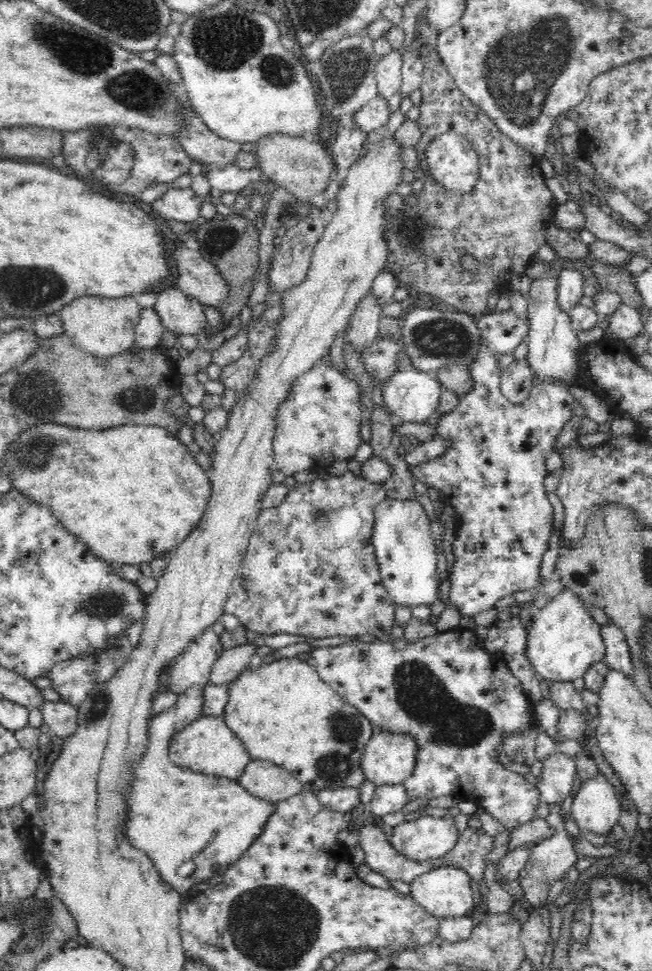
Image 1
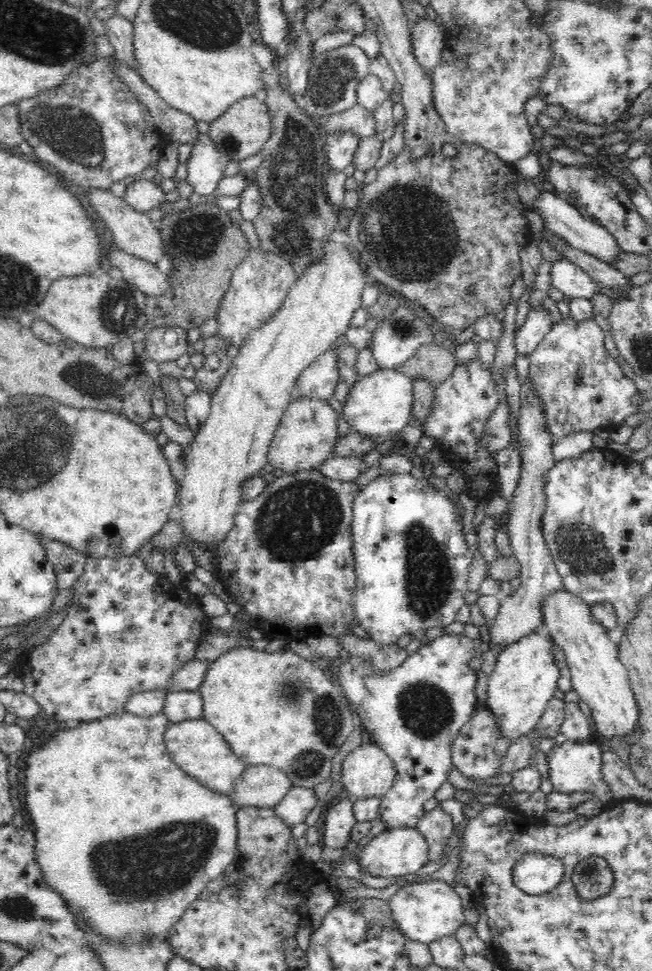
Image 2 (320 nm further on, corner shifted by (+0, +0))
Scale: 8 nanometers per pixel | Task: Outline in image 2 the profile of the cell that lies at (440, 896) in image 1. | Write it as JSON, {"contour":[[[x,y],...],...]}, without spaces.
{"contour":[[[428,878],[412,880],[390,898],[390,905],[392,917],[398,921],[402,934],[407,939],[427,945],[440,937],[454,935],[466,920],[460,894],[444,880]]]}

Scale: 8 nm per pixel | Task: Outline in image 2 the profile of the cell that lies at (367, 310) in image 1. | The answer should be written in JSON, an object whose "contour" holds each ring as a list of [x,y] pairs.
{"contour":[[[333,348],[322,354],[300,374],[298,394],[294,398],[332,398],[336,394],[340,378],[339,351]]]}

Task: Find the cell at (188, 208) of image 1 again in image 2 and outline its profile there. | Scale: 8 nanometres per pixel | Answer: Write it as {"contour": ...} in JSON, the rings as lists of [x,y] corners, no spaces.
{"contour":[[[133,179],[126,186],[123,199],[141,213],[160,210],[167,203],[166,192],[153,179]]]}

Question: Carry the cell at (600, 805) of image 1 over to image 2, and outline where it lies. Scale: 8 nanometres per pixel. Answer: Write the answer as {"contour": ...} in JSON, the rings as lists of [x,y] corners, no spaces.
{"contour":[[[564,742],[555,745],[554,748],[546,753],[549,766],[549,779],[554,787],[554,791],[563,794],[580,793],[588,795],[591,799],[600,800],[606,804],[612,796],[611,787],[603,776],[603,749],[593,742]]]}

